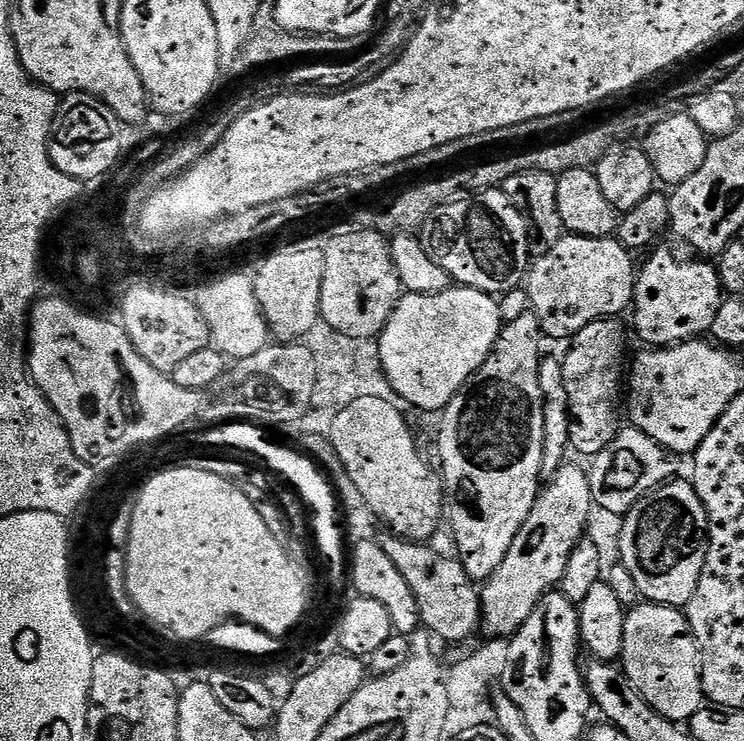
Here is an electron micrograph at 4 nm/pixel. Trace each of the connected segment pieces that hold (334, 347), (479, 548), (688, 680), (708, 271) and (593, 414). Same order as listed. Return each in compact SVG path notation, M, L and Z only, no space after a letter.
M321 322L311 330L310 347L316 354L318 364L314 401L317 409L332 408L333 413L338 413L358 398L384 396L389 391L380 361L380 345L375 339L352 338Z
M529 311L522 318L507 321L486 362L473 374L467 386L448 404L444 416L444 433L440 436L442 476L449 485L456 484L456 509L452 512L452 532L456 535L459 555L474 582L487 582L502 566L506 550L518 538L518 530L526 522L537 496L542 491L543 442L546 419L540 378L540 319Z
M640 602L625 615L626 634L624 635L624 655L622 667L630 682L644 695L646 702L658 714L668 720L688 722L694 714L705 707L704 695L704 662L702 649L692 627L688 625L688 617L679 607L670 604L653 604Z
M659 248L642 264L636 277L634 312L636 308L637 334L645 340L645 345L671 346L711 333L714 318L718 318L718 310L726 299L717 265L707 264L704 258L679 260L674 253Z
M618 318L599 319L571 337L562 368L569 392L570 441L584 452L595 454L610 444L624 424L626 332Z

